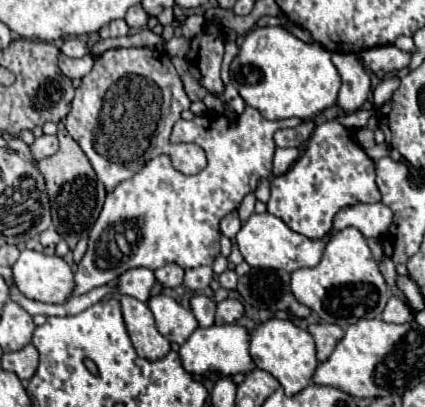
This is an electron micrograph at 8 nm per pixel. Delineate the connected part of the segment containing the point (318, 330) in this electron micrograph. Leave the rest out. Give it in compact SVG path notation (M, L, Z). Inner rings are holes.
M313 323L309 325L309 333L315 339L317 345L317 359L323 363L329 359L329 355L333 353L335 345L343 339L345 331L339 325L329 325L329 323Z

